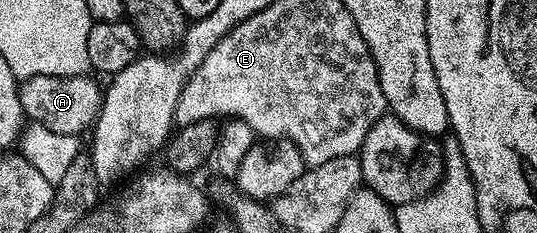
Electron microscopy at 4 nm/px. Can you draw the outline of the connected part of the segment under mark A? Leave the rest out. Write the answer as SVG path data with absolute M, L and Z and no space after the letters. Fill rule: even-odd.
M90 74L66 75L65 77L53 77L52 75L38 75L32 79L24 79L19 84L19 96L23 106L24 116L32 124L51 130L53 133L82 136L83 131L90 132L94 128L95 120L102 109L104 88L97 80L91 79Z

